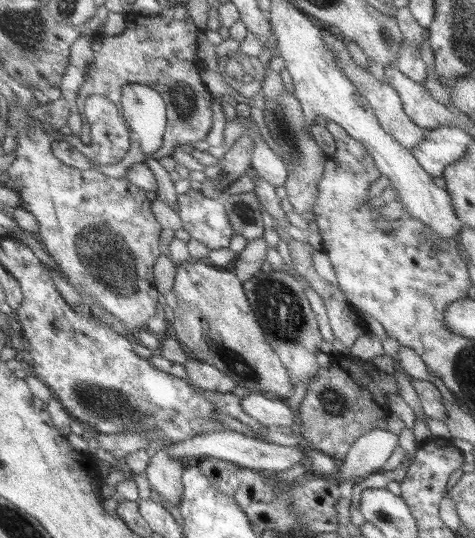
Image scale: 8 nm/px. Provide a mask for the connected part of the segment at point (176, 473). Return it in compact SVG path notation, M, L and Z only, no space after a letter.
M163 447L153 454L150 467L146 469L150 490L157 493L164 502L179 508L183 501L183 475L187 463L170 457Z

